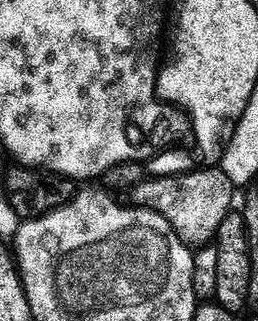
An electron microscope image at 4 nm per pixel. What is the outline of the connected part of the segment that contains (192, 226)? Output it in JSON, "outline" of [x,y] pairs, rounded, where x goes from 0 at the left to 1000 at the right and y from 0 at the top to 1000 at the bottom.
{"outline":[[[853,523],[725,533],[674,548],[612,548],[566,558],[504,592],[496,636],[512,648],[581,651],[643,685],[674,748],[760,776],[837,741],[876,670],[899,660],[907,586]]]}

